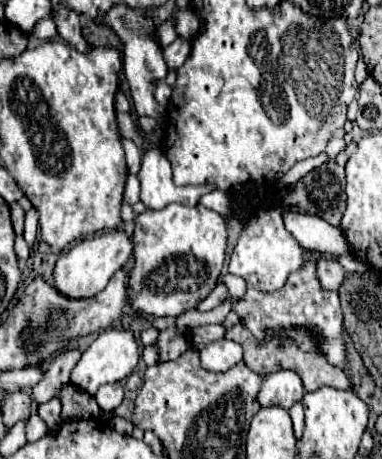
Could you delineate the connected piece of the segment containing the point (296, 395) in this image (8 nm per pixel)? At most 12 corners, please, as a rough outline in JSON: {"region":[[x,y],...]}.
{"region":[[280,369],[264,377],[262,407],[290,409],[302,397],[298,373]]}

